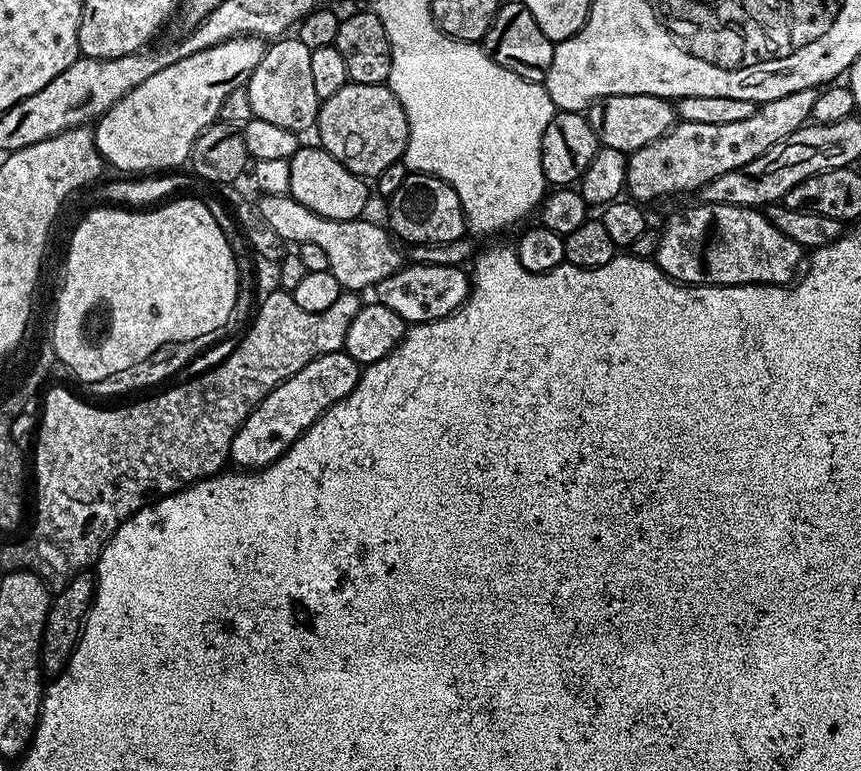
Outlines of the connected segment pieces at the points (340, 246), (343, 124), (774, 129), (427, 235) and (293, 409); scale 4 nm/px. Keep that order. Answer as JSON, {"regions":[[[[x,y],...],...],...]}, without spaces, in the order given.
{"regions":[[[[261,195],[258,200],[260,217],[289,245],[299,246],[306,242],[314,242],[321,250],[326,250],[328,271],[338,278],[341,289],[363,293],[363,288],[371,289],[392,272],[402,267],[402,252],[395,248],[393,237],[387,227],[379,228],[371,224],[368,218],[359,220],[335,220],[322,218],[322,214],[314,214],[314,210],[306,210],[302,202],[290,195]]],[[[387,83],[383,84],[344,84],[338,94],[330,94],[320,106],[320,113],[316,119],[315,135],[320,135],[319,147],[325,148],[346,170],[356,176],[375,178],[382,174],[392,163],[404,159],[404,151],[408,145],[408,119],[402,102],[392,92]]],[[[817,89],[798,90],[789,96],[771,100],[757,107],[750,118],[742,122],[726,122],[726,126],[710,126],[706,122],[677,122],[665,136],[634,150],[627,157],[624,169],[626,192],[637,202],[660,200],[675,192],[692,192],[709,184],[718,174],[754,162],[770,146],[794,134],[813,119]]],[[[408,172],[398,190],[387,197],[386,204],[387,227],[397,241],[405,240],[405,245],[441,244],[465,239],[466,221],[458,194],[445,180],[440,180],[429,172]]],[[[309,366],[291,375],[290,378],[280,377],[277,381],[272,400],[267,400],[259,404],[254,411],[247,416],[243,426],[237,429],[235,437],[231,442],[229,459],[231,463],[242,470],[259,470],[267,465],[273,464],[278,458],[282,458],[284,452],[289,451],[299,436],[307,433],[312,425],[325,410],[337,404],[342,398],[352,392],[354,386],[360,380],[361,369],[356,366],[350,368],[316,368],[320,366]]]]}

